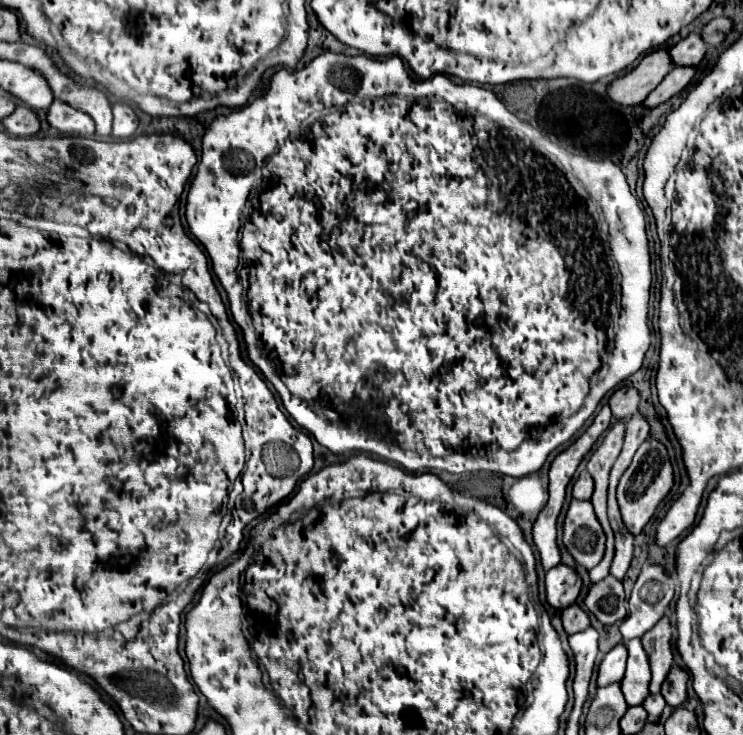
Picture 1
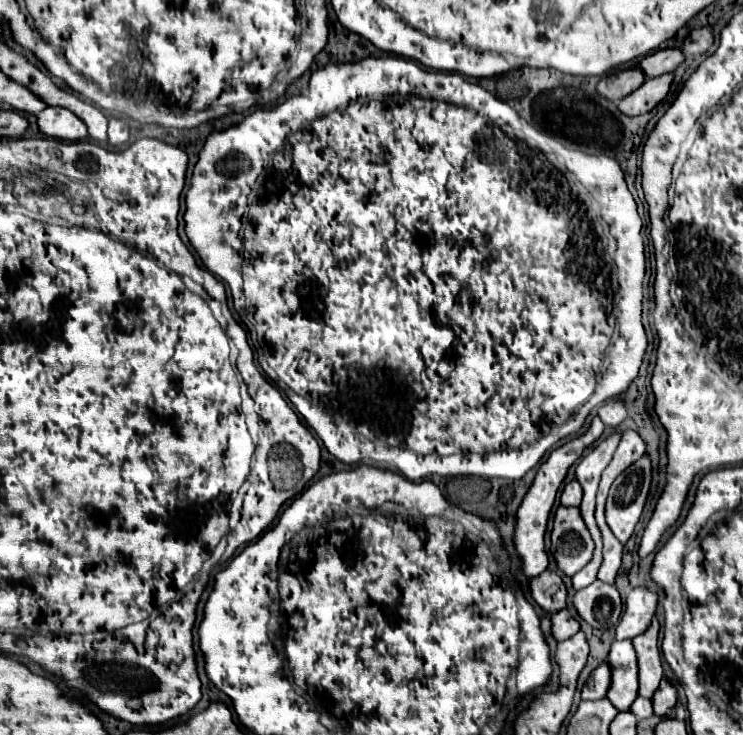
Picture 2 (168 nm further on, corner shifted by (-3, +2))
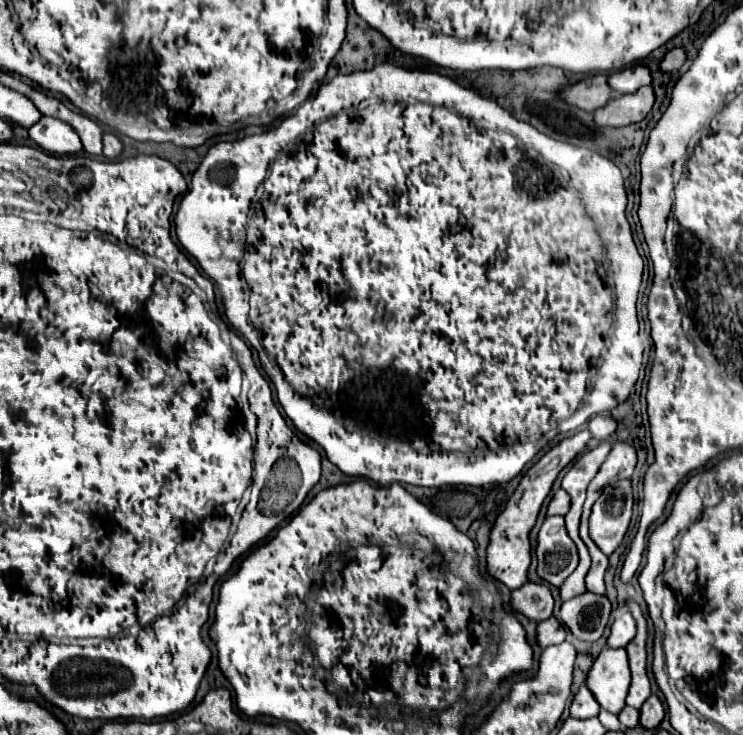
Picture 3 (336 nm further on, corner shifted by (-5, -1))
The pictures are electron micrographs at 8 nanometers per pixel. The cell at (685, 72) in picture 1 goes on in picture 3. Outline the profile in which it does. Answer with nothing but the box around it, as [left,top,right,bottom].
[595,85,655,127]

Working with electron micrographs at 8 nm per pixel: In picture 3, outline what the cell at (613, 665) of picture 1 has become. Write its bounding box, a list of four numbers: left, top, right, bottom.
[569,685,601,719]

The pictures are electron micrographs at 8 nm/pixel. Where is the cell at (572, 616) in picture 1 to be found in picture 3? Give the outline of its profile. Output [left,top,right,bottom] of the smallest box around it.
[537,617,567,649]

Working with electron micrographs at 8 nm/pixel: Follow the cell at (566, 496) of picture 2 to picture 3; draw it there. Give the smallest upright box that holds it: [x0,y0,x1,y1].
[547,489,569,515]

